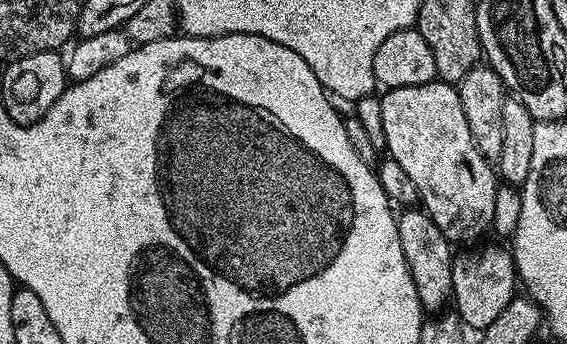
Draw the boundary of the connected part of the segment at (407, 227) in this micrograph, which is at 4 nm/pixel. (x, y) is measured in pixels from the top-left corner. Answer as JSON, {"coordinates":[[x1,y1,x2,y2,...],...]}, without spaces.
{"coordinates":[[404,208,399,211,396,227,398,240,402,244,402,252,406,256,406,264,410,268,410,276,414,280,414,288,418,292,421,307,428,312,440,312,444,306,453,301,452,285,454,284,454,246,434,224,434,220,423,208]]}

